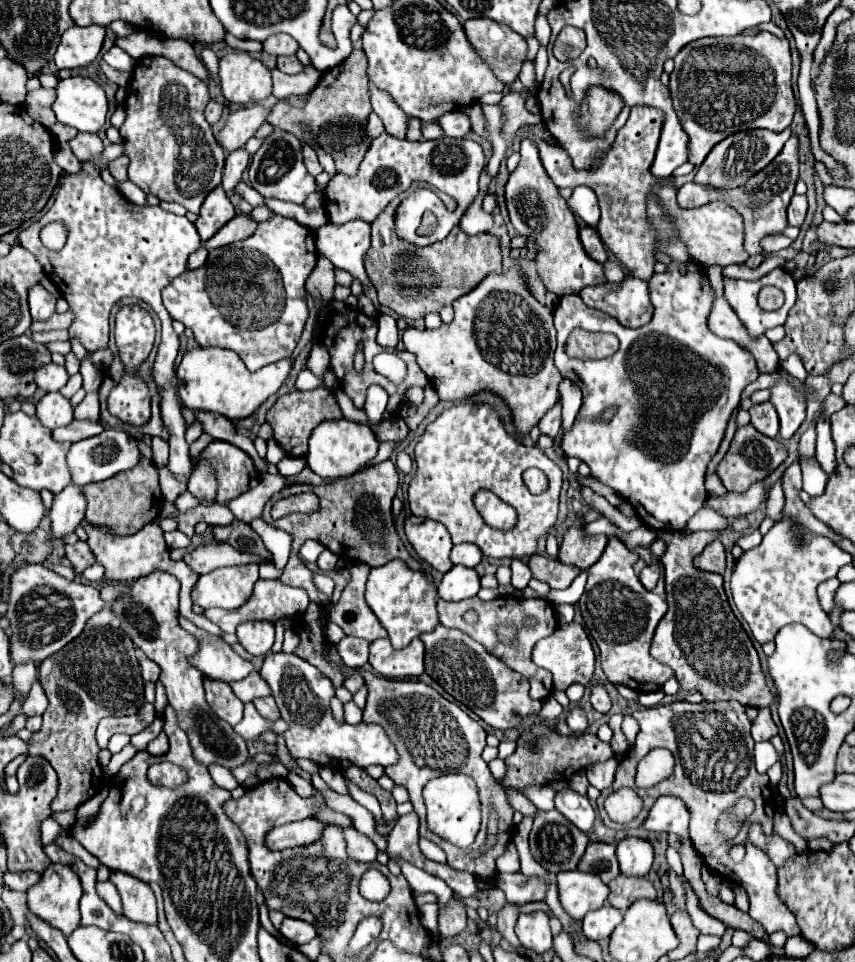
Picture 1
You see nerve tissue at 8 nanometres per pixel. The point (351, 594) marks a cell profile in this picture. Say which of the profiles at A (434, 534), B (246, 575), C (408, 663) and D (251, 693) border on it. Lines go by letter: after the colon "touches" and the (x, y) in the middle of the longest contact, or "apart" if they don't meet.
A: apart
B: apart
C: touches (377, 639)
D: apart

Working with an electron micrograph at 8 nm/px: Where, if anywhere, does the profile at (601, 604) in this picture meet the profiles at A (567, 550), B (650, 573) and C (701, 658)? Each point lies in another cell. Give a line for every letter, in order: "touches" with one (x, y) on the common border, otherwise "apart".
A: touches (600, 555)
B: touches (643, 584)
C: touches (652, 639)

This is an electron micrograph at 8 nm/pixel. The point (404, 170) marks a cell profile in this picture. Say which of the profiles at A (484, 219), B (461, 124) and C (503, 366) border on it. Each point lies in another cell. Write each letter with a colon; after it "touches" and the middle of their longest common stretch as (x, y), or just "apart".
A: touches (470, 203)
B: touches (457, 138)
C: apart

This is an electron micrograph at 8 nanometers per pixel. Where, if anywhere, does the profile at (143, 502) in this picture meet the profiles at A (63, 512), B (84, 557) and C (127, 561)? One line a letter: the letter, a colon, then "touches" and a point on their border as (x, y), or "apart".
A: touches (85, 501)
B: apart
C: touches (135, 532)

